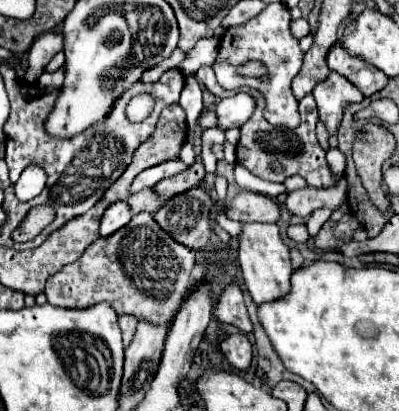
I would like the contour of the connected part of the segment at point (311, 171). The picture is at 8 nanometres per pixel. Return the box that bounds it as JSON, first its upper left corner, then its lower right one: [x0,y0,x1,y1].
[237,92,335,188]

